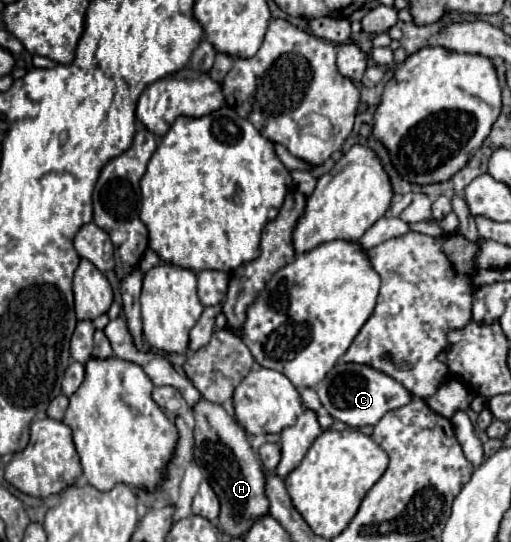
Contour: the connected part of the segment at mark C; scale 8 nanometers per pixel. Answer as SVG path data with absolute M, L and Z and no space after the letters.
M338 361L334 369L326 375L326 379L320 381L314 389L320 397L322 407L334 419L350 427L376 425L388 411L404 407L406 403L412 401L410 391L406 391L406 387L402 387L402 383L398 383L396 379L390 379L390 375L374 371L374 367L366 367L360 363L344 363L344 361Z

